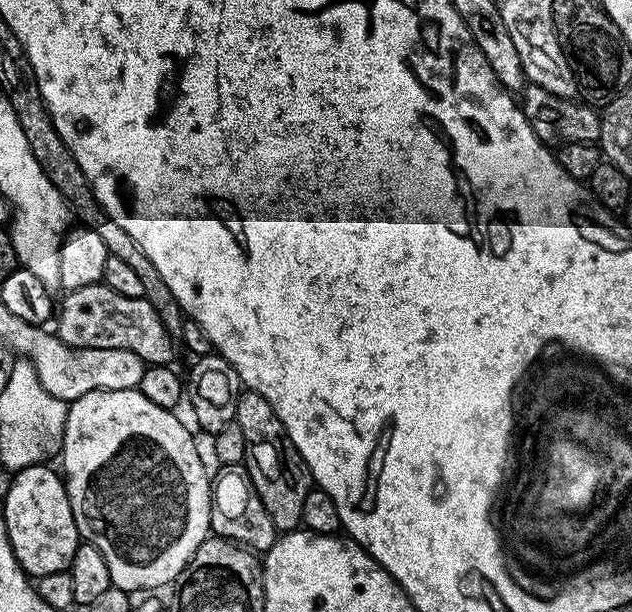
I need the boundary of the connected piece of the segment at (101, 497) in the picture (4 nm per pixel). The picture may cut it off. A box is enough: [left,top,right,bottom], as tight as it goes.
[61,388,212,592]

